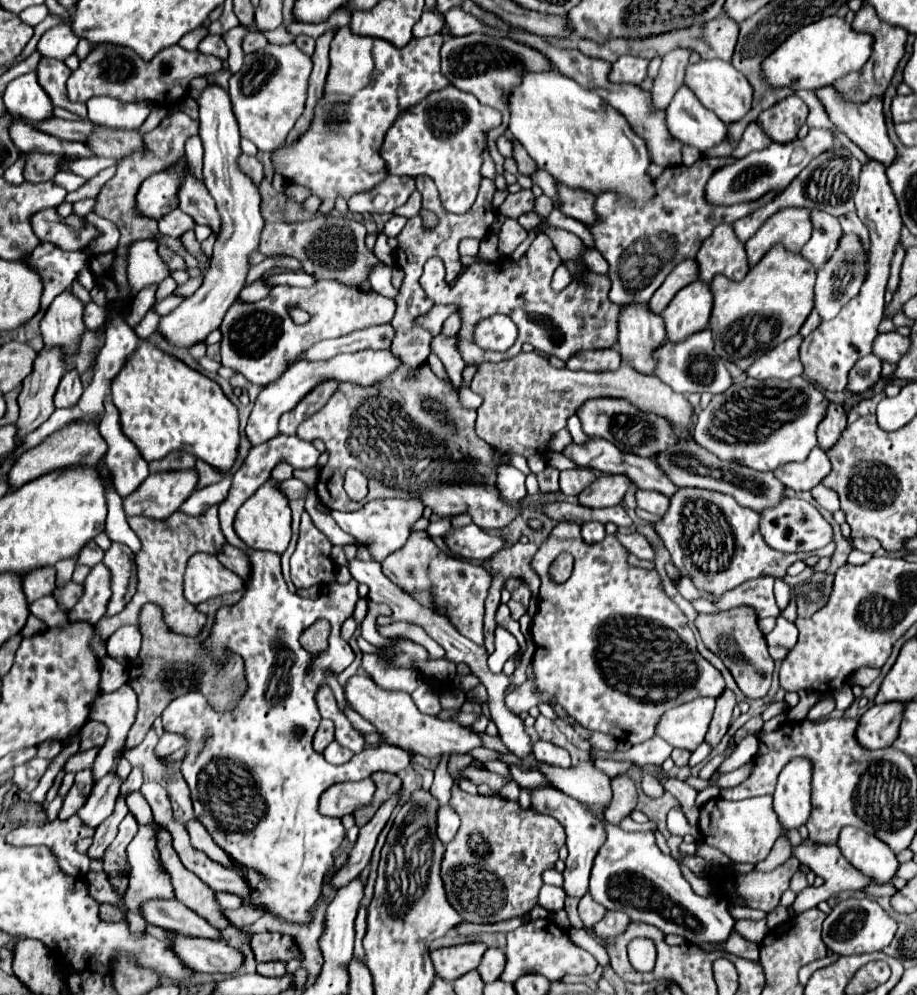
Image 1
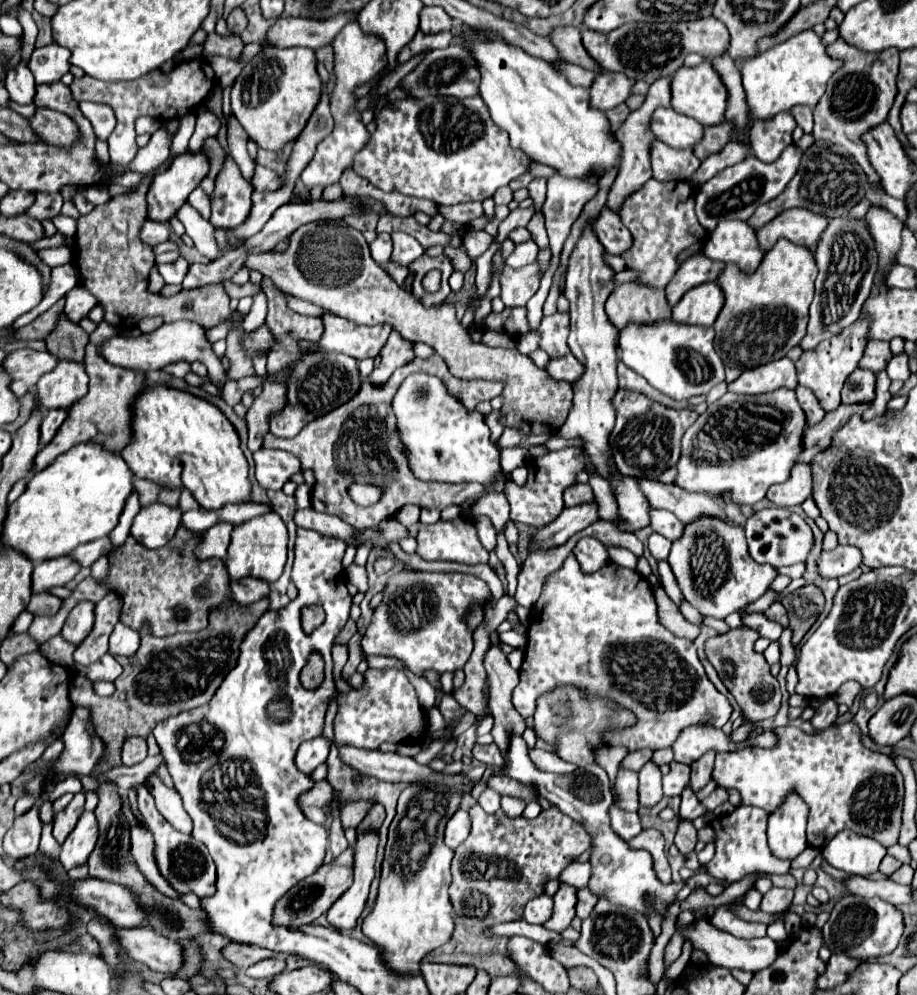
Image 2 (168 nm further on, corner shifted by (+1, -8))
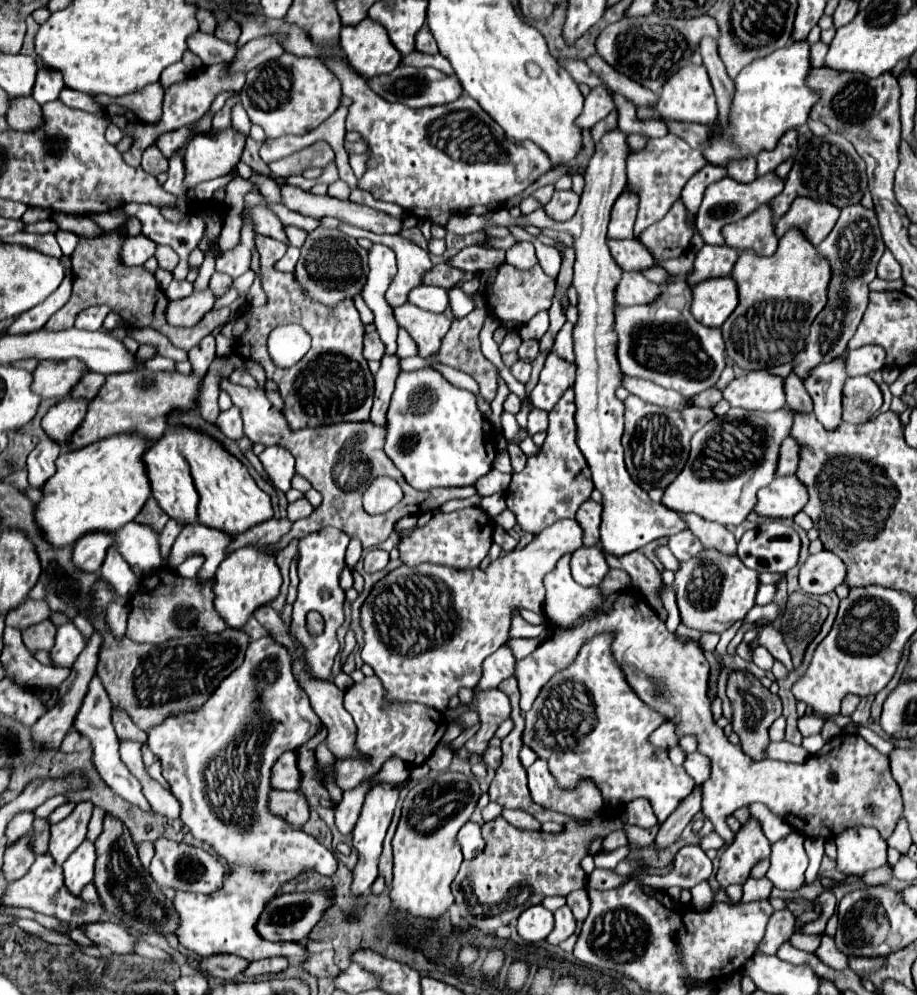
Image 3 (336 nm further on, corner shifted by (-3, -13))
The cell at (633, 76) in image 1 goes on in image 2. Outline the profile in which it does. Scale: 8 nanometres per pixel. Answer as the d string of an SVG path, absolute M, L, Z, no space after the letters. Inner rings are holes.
M602 73L590 87L590 105L608 111L628 99L632 85L634 81L624 77L624 73Z

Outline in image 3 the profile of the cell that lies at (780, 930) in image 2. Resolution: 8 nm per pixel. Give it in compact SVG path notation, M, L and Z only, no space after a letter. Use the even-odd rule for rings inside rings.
M794 933L789 940L789 943L800 950L806 952L814 953L814 951L819 947L821 941L820 934L804 935Z

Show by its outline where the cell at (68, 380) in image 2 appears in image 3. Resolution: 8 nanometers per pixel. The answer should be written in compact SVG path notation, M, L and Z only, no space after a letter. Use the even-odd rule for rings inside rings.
M68 394L68 398L62 398L54 406L50 406L48 414L42 418L42 428L52 440L66 444L70 434L84 420L86 406L88 406L86 398L74 398Z

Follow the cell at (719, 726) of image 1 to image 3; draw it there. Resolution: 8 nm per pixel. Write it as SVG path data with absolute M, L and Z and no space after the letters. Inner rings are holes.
M696 786L688 798L684 798L684 802L680 802L680 806L666 818L666 822L660 826L658 836L656 836L656 844L658 848L664 848L672 842L676 842L676 838L680 836L680 832L686 828L686 824L692 820L692 816L702 808L702 786Z

